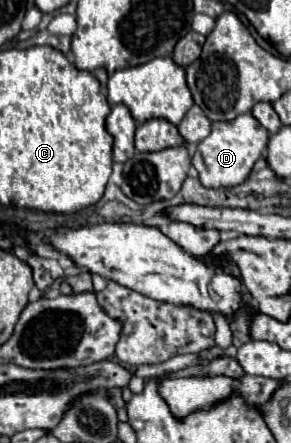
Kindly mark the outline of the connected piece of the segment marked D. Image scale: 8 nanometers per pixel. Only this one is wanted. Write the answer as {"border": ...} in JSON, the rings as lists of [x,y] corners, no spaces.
{"border":[[[242,114],[234,122],[214,122],[210,136],[198,144],[202,162],[206,166],[198,168],[202,186],[230,188],[242,184],[250,176],[254,162],[262,158],[266,144],[268,144],[268,132],[264,126],[258,124],[258,120],[252,114]]]}

